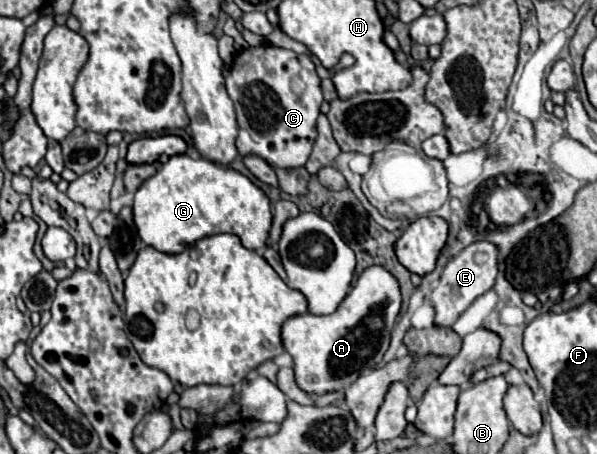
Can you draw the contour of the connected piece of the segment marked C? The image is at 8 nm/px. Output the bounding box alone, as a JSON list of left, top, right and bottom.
[225,44,323,168]

